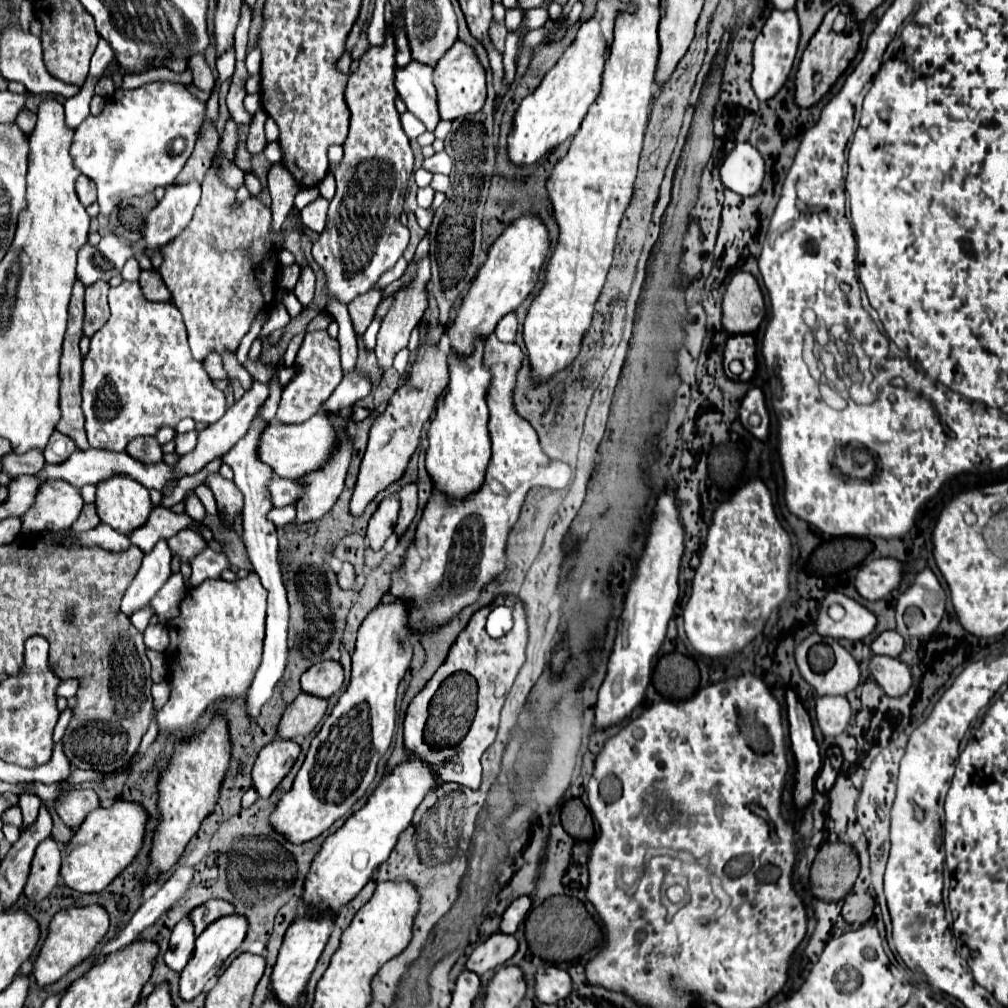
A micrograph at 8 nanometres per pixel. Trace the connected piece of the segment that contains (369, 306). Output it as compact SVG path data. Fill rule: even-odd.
M371 289L365 295L361 295L359 299L351 301L349 315L353 319L355 333L365 333L365 329L369 327L373 315L375 315L375 309L377 309L381 297L383 297L383 289L381 291L379 289Z

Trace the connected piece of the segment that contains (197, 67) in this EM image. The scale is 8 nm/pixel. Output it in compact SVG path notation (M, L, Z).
M193 55L190 57L189 67L194 76L196 87L199 87L201 91L211 91L213 85L215 85L215 77L213 77L212 70L208 66L204 55Z

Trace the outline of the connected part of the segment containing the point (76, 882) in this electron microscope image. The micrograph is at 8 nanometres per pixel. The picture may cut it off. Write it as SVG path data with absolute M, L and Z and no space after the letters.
M117 799L111 807L91 811L63 851L63 883L81 893L99 893L121 875L139 855L147 833L149 811L141 803Z

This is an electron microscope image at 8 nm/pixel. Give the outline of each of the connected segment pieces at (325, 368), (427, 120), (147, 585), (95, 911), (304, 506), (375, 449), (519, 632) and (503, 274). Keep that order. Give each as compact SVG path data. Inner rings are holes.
M327 331L307 333L303 339L303 347L297 353L295 367L297 367L297 373L283 389L279 411L275 415L279 423L303 423L305 419L309 419L319 411L319 403L323 403L323 399L327 399L335 391L335 387L341 383L343 371L339 361L339 341L329 337Z
M411 61L405 69L397 69L395 87L399 97L405 101L407 109L419 117L427 131L433 131L439 123L437 89L433 85L433 65Z
M161 539L145 557L139 573L135 575L131 587L125 591L125 597L121 601L121 611L131 617L137 609L143 609L149 605L149 601L155 597L155 593L163 587L163 583L171 575L171 551Z
M89 905L55 913L49 925L49 935L45 939L45 945L33 965L35 981L39 985L51 985L57 979L61 979L65 973L69 973L73 967L77 967L83 959L87 959L93 953L93 949L101 943L107 931L109 931L109 915L105 907Z
M353 443L343 445L345 445L343 451L339 451L339 455L335 455L335 459L327 463L327 467L323 467L323 471L315 471L303 479L307 483L307 491L303 499L299 499L299 503L295 505L297 507L295 523L317 521L335 505L337 497L343 491Z
M421 325L421 349L419 349L417 363L413 365L407 383L403 383L395 391L395 395L389 399L387 409L375 419L375 423L371 427L369 445L367 445L365 457L361 461L359 479L357 479L357 485L355 485L353 499L351 499L351 513L353 515L361 515L363 509L367 507L367 503L379 491L383 491L387 485L391 485L393 481L397 481L403 475L411 455L419 447L423 423L435 411L435 401L437 401L439 393L443 391L443 387L447 387L447 379L449 379L447 355L441 353L437 349L437 345L427 345L425 329Z
M499 595L489 605L481 607L479 611L473 613L467 627L459 633L457 641L451 645L451 651L449 651L445 663L437 669L437 673L431 677L431 681L425 685L425 689L411 701L411 705L407 709L407 717L405 717L405 747L407 747L409 753L417 753L423 759L427 759L439 771L439 783L441 781L455 781L455 783L461 783L469 789L479 789L481 787L481 763L479 763L479 759L481 759L483 751L495 741L497 725L499 725L499 713L501 713L505 695L509 693L519 669L525 663L525 647L527 647L527 611L525 611L525 603L517 595ZM495 605L513 605L515 607L513 627L507 635L503 635L499 639L489 637L487 631L485 631L487 615L491 613L491 609ZM455 671L469 671L477 679L477 683L479 683L479 707L477 707L475 721L473 721L471 729L467 731L467 737L457 747L459 755L451 755L453 751L449 751L443 757L443 747L429 745L425 741L423 733L425 733L427 707L429 707L431 695Z
M523 213L499 235L499 239L489 249L487 261L483 263L467 295L463 297L457 317L449 329L451 347L457 353L471 351L475 335L487 337L489 333L493 333L499 319L505 317L509 311L515 311L527 299L527 295L535 289L539 281L549 247L551 247L549 229L537 213Z

